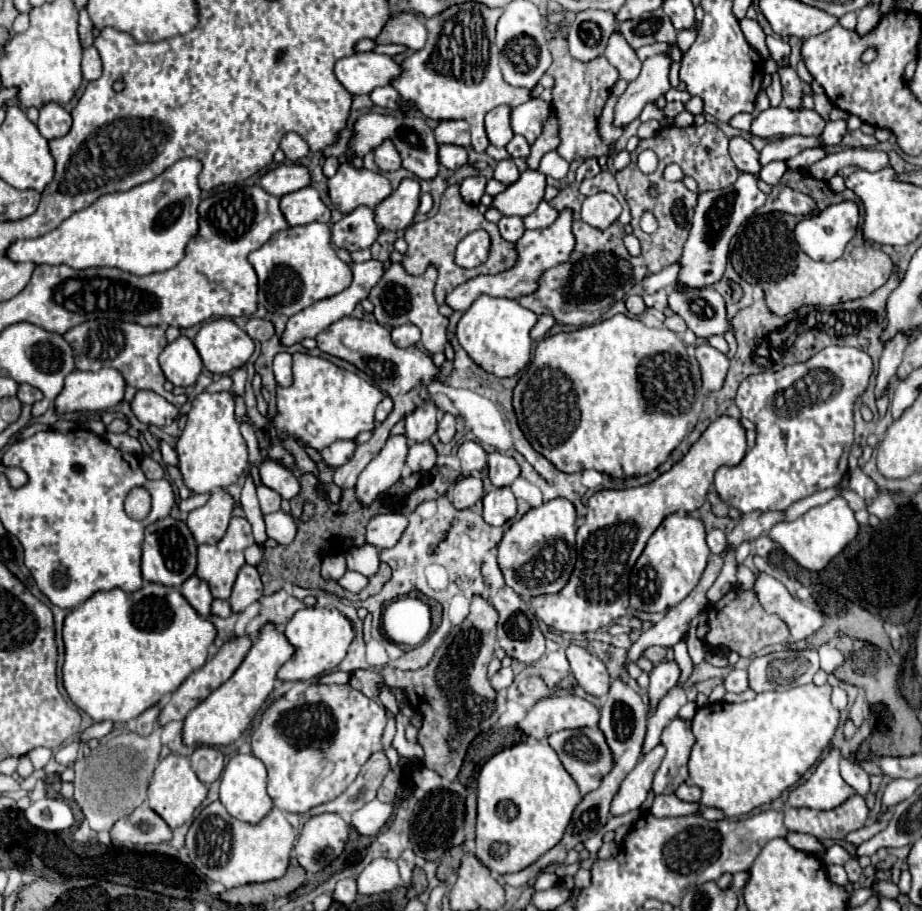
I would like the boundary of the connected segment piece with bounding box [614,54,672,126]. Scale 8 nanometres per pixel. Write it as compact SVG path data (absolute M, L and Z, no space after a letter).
M656 54L642 62L640 76L628 84L626 92L618 100L614 124L618 126L630 124L634 118L640 116L646 104L654 102L658 96L670 90L668 82L670 64L672 64L670 54Z

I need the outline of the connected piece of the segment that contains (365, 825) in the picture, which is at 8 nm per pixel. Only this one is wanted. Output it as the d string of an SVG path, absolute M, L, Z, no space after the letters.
M374 799L358 812L354 812L350 816L350 826L358 830L358 834L362 836L372 836L374 832L378 832L386 820L390 818L396 799L391 803L382 803L378 799Z

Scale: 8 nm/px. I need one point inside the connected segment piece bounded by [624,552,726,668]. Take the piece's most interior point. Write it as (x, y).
(673, 628)

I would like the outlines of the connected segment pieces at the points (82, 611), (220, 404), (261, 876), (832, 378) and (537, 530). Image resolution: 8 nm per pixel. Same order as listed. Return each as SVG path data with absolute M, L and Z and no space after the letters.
M144 582L144 586L140 590L136 590L132 596L128 596L124 590L114 588L110 592L96 592L92 598L88 598L86 602L82 602L78 608L74 608L66 618L64 618L64 628L62 628L62 638L64 638L64 648L66 648L66 658L64 658L64 666L62 666L62 682L64 688L70 696L70 700L84 710L94 722L102 722L102 720L112 720L112 722L130 722L134 718L138 718L144 710L148 710L150 706L158 704L164 696L172 694L186 678L188 674L192 674L194 670L198 670L200 666L204 666L206 658L208 658L208 646L214 642L216 636L216 628L202 616L198 616L198 612L186 602L186 598L172 586L162 586L162 584L154 584L154 582Z
M202 392L192 400L186 428L182 430L176 444L176 454L186 486L196 494L212 492L214 488L226 488L244 474L248 468L248 448L238 430L234 398L228 392Z
M220 802L208 804L186 834L186 848L194 866L208 878L222 882L226 888L282 878L288 868L294 842L296 832L282 810L272 808L262 822L248 824L230 816Z
M828 346L804 364L784 366L778 372L748 376L738 388L736 406L744 418L756 424L756 446L746 452L740 464L722 466L716 470L714 486L722 502L734 506L742 514L754 510L786 510L800 498L840 484L848 470L850 446L854 442L852 408L856 398L866 390L870 372L872 360L866 352L850 346Z
M554 498L530 508L520 520L504 532L498 544L498 564L504 582L522 598L530 600L542 594L558 594L570 580L576 558L576 508L566 498Z

